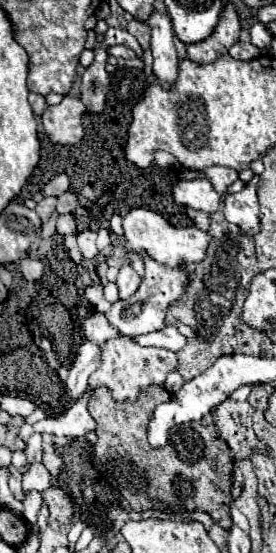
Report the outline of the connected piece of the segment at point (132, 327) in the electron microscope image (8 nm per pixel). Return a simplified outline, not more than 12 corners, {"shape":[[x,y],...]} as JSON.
{"shape":[[145,250],[141,286],[115,302],[107,320],[121,334],[163,330],[171,304],[191,282],[191,268],[167,268]]}

